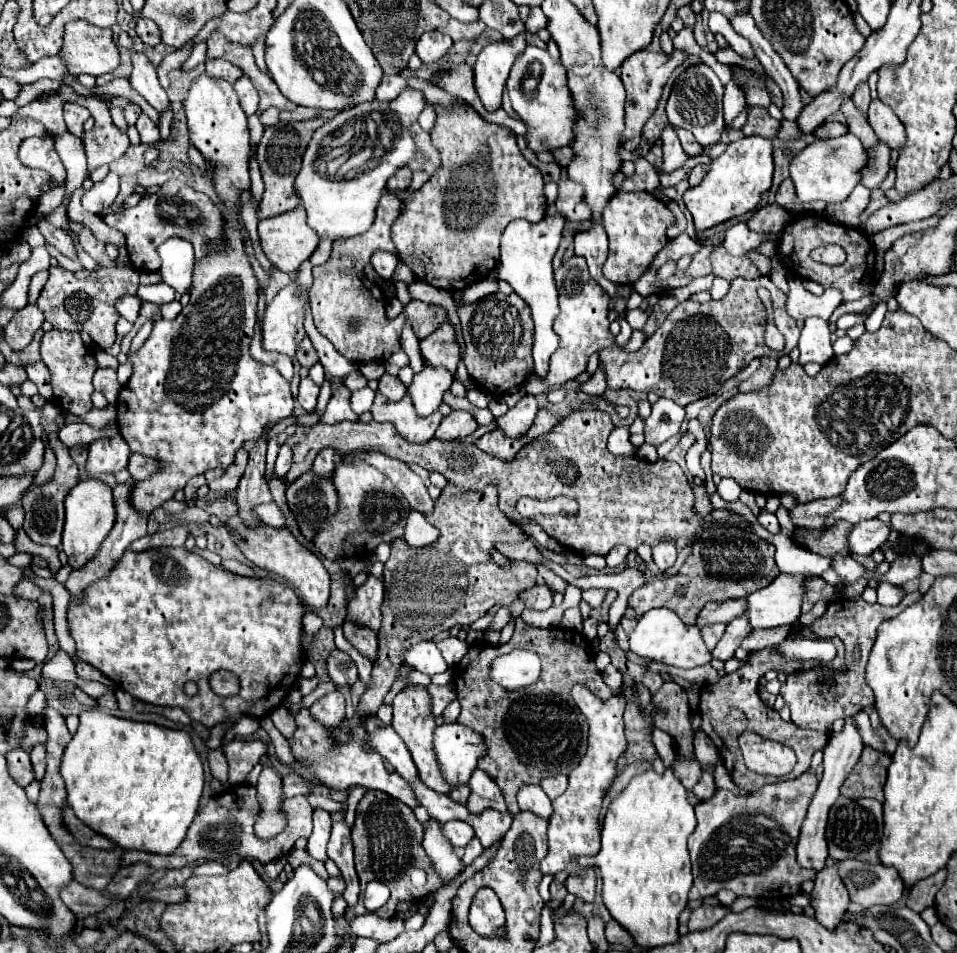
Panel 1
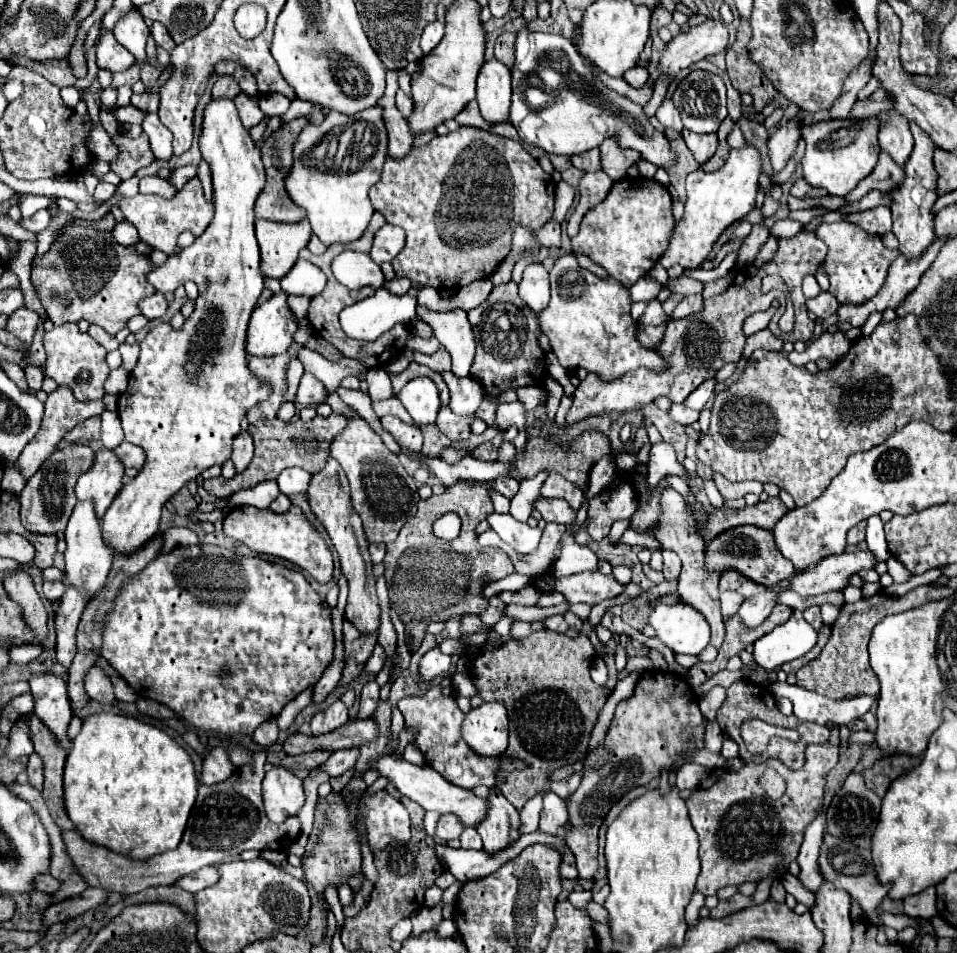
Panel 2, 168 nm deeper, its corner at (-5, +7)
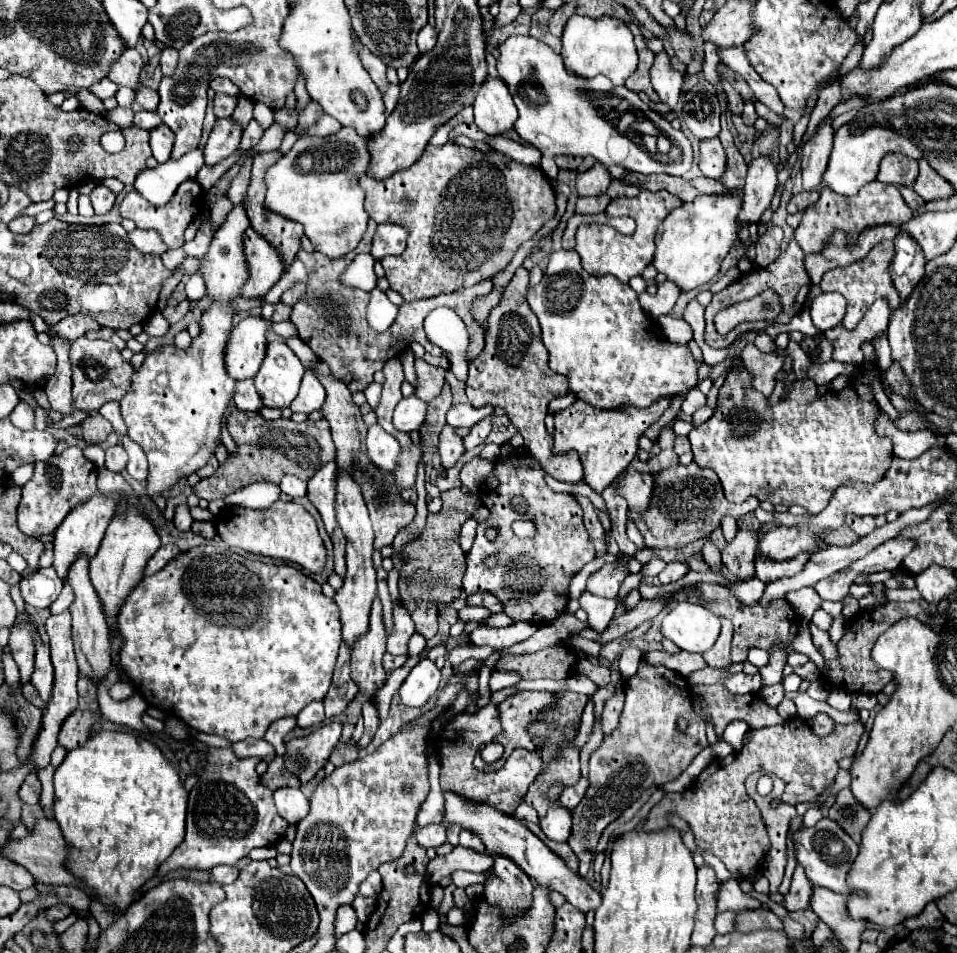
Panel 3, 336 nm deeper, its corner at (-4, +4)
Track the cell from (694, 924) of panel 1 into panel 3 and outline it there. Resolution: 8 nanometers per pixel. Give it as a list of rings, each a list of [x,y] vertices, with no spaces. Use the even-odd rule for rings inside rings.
[[[747,908],[735,912],[735,930],[751,932],[759,928],[783,928],[779,916],[775,916],[769,908]]]

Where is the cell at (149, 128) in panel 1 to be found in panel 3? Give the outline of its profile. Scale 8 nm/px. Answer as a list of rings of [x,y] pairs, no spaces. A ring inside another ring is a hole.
[[[161,124],[157,128],[153,128],[151,132],[151,150],[153,150],[153,158],[161,164],[167,162],[171,156],[171,148],[173,148],[173,132],[169,130],[169,126]]]

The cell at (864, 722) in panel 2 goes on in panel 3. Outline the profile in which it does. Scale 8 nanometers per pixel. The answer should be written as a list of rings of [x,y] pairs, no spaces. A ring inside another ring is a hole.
[[[793,718],[785,726],[751,730],[749,742],[743,746],[741,752],[729,754],[727,758],[713,758],[685,792],[665,794],[661,802],[651,808],[643,826],[649,832],[667,828],[669,822],[665,820],[665,814],[675,812],[693,828],[697,842],[693,858],[697,868],[705,866],[703,850],[709,850],[727,866],[731,878],[749,878],[753,872],[759,870],[759,866],[765,864],[765,858],[771,850],[771,840],[761,810],[757,808],[755,800],[751,800],[745,792],[747,776],[753,772],[775,772],[785,782],[783,802],[791,806],[799,802],[811,802],[835,782],[835,776],[839,772],[839,760],[855,754],[861,734],[863,724],[853,722],[837,724],[833,734],[829,734],[827,738],[819,738],[813,734],[809,722],[803,718]],[[825,768],[829,768],[829,774],[825,774]]]

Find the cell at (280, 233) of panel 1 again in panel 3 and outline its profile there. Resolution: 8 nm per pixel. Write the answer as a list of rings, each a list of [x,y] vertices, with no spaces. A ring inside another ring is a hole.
[[[253,228],[245,230],[245,254],[247,254],[247,264],[249,264],[249,280],[245,284],[243,296],[265,296],[269,288],[275,286],[275,282],[281,278],[285,272],[283,256],[281,252],[261,238]]]

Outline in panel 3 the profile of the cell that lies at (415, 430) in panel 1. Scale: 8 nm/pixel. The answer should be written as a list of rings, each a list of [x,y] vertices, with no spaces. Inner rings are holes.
[[[379,424],[369,426],[367,434],[367,454],[373,464],[385,470],[395,470],[397,468],[397,454],[401,454],[401,444],[399,440],[385,432]]]

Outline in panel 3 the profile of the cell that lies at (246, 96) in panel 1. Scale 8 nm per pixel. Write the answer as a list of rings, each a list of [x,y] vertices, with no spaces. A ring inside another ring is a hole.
[[[217,118],[213,132],[205,146],[205,164],[217,164],[219,160],[235,154],[243,136],[243,128],[235,118]]]

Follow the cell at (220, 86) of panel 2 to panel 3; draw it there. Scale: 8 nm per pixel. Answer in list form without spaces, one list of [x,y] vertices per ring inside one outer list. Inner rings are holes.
[[[217,94],[215,96],[215,116],[217,118],[231,116],[235,106],[237,106],[237,98],[235,96],[227,96],[227,94]]]

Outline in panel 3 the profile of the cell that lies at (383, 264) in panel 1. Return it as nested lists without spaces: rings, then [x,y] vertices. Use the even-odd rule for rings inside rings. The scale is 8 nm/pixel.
[[[379,224],[373,236],[373,250],[371,256],[375,260],[383,260],[385,256],[397,256],[405,250],[407,230],[397,224]]]

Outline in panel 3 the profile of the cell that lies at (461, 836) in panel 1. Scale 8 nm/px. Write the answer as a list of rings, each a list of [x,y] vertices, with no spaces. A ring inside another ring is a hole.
[[[429,824],[415,832],[415,838],[425,848],[439,848],[443,842],[447,842],[447,828],[445,824]]]

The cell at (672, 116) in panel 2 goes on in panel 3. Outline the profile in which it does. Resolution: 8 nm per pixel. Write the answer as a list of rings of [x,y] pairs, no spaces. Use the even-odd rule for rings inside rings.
[[[661,52],[655,56],[653,68],[651,68],[651,84],[653,84],[659,100],[673,110],[681,98],[683,74],[669,66],[667,52]]]

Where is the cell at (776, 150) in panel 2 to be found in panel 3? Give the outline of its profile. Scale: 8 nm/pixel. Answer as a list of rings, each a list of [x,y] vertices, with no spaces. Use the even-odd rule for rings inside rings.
[[[759,156],[749,164],[747,184],[743,188],[741,222],[759,222],[763,212],[769,208],[777,188],[777,164],[771,156]]]

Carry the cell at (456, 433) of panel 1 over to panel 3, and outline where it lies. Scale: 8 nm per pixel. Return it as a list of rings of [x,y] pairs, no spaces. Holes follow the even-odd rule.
[[[445,424],[439,434],[439,452],[441,452],[441,460],[443,460],[445,468],[453,466],[461,458],[461,454],[465,452],[463,438],[449,424]]]

